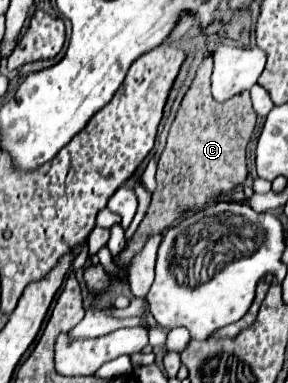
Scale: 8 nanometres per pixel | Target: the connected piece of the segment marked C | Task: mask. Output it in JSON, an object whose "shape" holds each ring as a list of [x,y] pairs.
{"shape":[[[206,56],[202,66],[196,72],[196,78],[186,92],[176,120],[170,128],[166,150],[160,156],[156,182],[158,188],[152,194],[150,208],[136,230],[134,238],[126,244],[122,254],[116,258],[116,264],[126,272],[134,254],[144,248],[144,242],[150,234],[164,232],[168,226],[178,222],[182,214],[178,212],[182,206],[190,206],[192,210],[206,206],[206,202],[214,196],[228,194],[232,188],[240,186],[246,176],[246,144],[256,126],[256,112],[250,102],[250,94],[238,94],[232,100],[216,102],[210,94],[210,76],[212,76],[212,58]]]}

